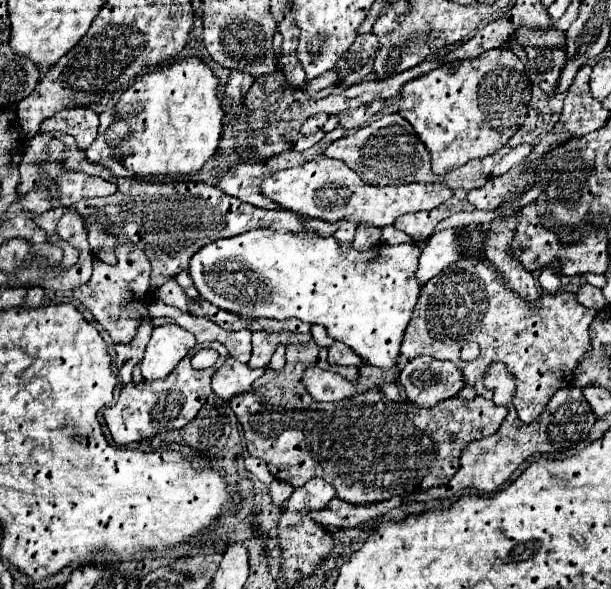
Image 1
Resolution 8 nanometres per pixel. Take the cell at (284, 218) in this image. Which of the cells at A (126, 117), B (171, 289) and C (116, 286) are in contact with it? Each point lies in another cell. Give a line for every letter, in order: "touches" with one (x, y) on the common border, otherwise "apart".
A: touches (143, 179)
B: touches (164, 283)
C: touches (145, 255)

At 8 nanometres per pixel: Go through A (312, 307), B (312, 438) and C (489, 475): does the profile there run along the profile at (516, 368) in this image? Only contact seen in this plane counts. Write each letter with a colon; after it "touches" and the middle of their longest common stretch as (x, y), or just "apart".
A: touches (408, 323)
B: touches (483, 396)
C: touches (515, 391)

